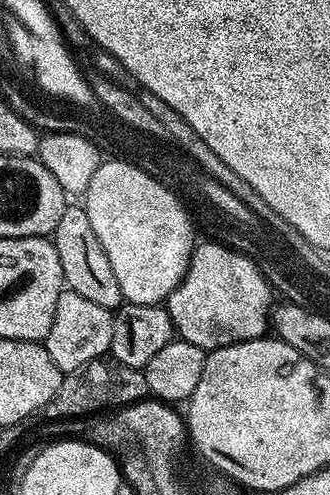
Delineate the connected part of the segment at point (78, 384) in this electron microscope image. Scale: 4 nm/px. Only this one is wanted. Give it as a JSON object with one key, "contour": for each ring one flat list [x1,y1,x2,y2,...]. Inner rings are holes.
{"contour":[[109,357,91,361,79,371,66,374,51,401,43,408,44,418,49,421,64,421,78,417,92,417,98,413,140,403,149,395,149,386,144,370,128,367]]}

